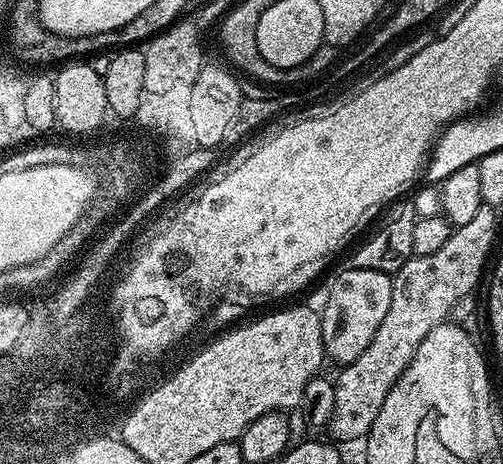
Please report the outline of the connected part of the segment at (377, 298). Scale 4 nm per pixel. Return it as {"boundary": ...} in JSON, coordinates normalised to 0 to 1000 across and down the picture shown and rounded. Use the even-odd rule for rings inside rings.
{"boundary":[[[686,578],[686,586],[662,608],[636,683],[644,756],[676,789],[704,782],[728,746],[736,746],[742,720],[767,685],[767,668],[775,668],[779,640],[779,595],[773,588],[734,578]]]}

